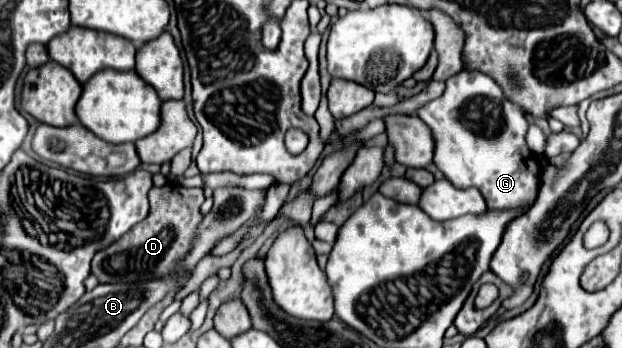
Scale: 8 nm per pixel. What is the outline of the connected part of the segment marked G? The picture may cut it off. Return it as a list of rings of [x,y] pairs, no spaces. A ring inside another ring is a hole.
[[[462,70],[462,72],[458,72],[456,76],[452,76],[452,78],[446,80],[446,90],[444,90],[444,94],[442,94],[440,98],[424,104],[416,114],[430,126],[430,130],[432,130],[432,134],[434,134],[434,142],[436,142],[436,148],[434,148],[434,164],[438,166],[438,170],[440,170],[456,188],[478,188],[480,194],[484,196],[484,200],[486,200],[486,204],[488,204],[490,210],[514,210],[514,208],[526,208],[526,206],[532,206],[532,204],[534,204],[534,200],[536,200],[536,196],[538,196],[538,188],[540,188],[540,172],[542,172],[542,166],[540,166],[540,158],[538,158],[534,152],[530,152],[530,148],[526,146],[526,132],[528,132],[526,112],[524,112],[520,106],[516,106],[514,102],[510,102],[510,100],[502,94],[502,88],[500,88],[490,76],[486,76],[486,74],[478,72],[478,70]]]

